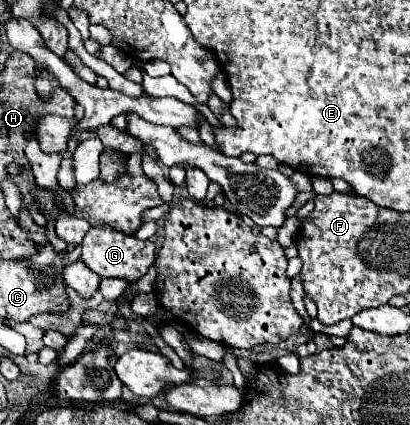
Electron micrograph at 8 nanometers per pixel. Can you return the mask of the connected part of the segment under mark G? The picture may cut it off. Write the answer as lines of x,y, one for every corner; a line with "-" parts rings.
92,227
82,241
80,259
100,277
120,277
126,281
136,281
154,263
156,251
152,241
140,241
134,235
126,235
122,231
106,231
106,229

